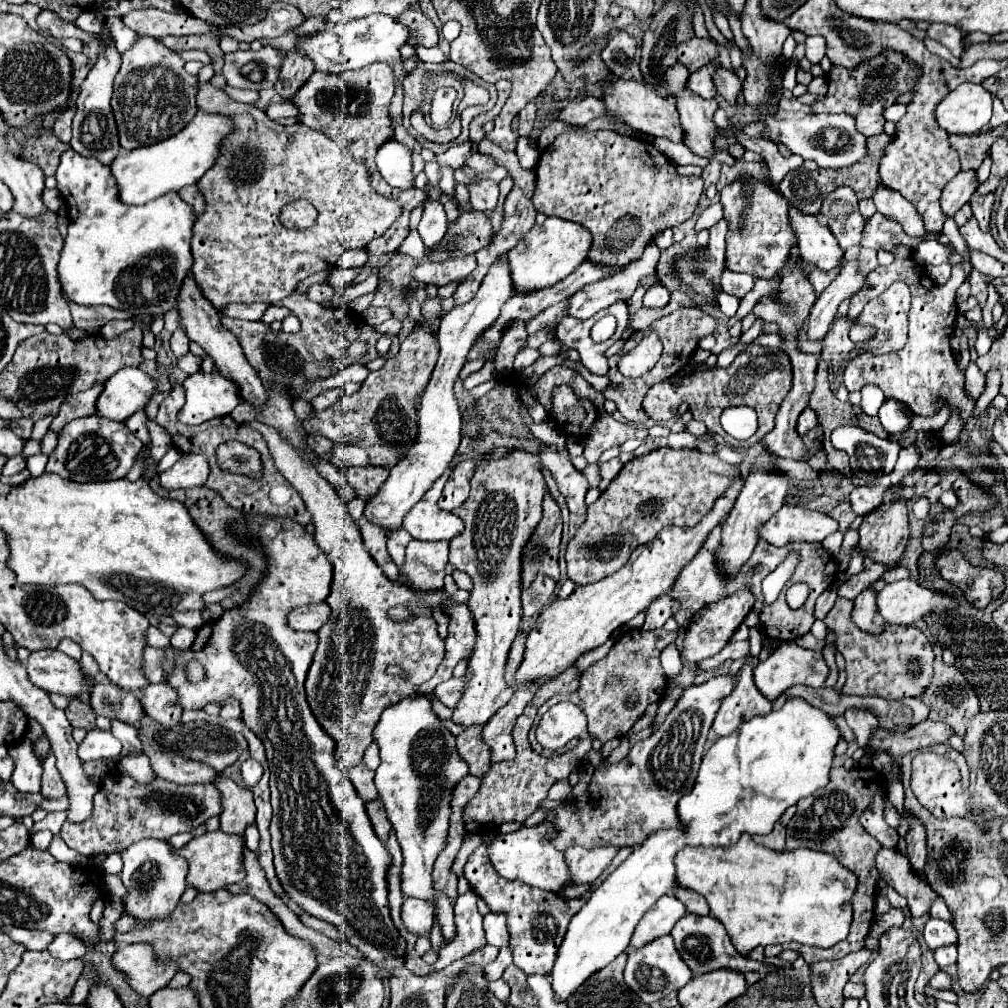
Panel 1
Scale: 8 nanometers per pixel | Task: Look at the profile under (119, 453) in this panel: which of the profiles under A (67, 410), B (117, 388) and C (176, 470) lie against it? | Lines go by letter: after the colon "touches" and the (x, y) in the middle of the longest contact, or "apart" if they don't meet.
A: touches (72, 420)
B: touches (108, 418)
C: apart

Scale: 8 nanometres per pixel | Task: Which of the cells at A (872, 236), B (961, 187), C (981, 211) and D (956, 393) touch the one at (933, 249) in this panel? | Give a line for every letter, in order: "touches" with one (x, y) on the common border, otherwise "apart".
A: touches (922, 241)
B: apart
C: apart
D: touches (916, 261)

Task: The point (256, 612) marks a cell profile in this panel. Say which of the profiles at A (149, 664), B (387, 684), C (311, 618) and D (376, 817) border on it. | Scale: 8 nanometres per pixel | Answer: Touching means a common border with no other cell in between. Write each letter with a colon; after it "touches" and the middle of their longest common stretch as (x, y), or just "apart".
A: touches (171, 666)
B: touches (309, 705)
C: touches (296, 606)
D: touches (372, 824)

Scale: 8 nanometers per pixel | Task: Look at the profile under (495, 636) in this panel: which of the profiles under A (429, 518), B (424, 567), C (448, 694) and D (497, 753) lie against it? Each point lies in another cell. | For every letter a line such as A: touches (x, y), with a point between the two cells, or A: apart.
A: touches (463, 526)
B: touches (448, 552)
C: touches (464, 690)
D: touches (501, 707)

